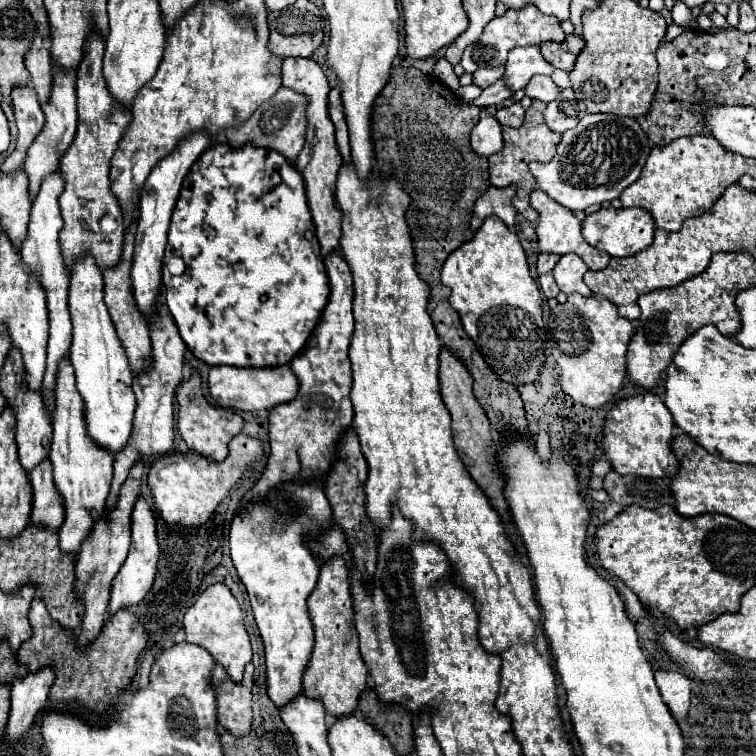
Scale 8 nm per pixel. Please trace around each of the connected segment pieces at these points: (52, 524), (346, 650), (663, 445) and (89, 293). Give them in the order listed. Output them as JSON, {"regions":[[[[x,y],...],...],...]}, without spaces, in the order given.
{"regions":[[[[42,460],[32,472],[30,482],[34,488],[34,504],[32,504],[32,522],[42,524],[50,530],[58,530],[64,522],[64,500],[60,492],[56,490],[54,476],[52,476],[52,464],[50,460]]],[[[332,558],[320,568],[318,584],[308,596],[308,610],[314,624],[316,644],[310,666],[304,674],[304,696],[322,700],[326,712],[334,718],[350,716],[358,710],[360,694],[368,688],[368,668],[358,650],[348,566],[342,558]]],[[[656,394],[630,396],[614,404],[608,412],[602,432],[602,450],[606,452],[614,472],[646,478],[674,476],[678,472],[678,460],[670,448],[674,428],[676,424],[672,414],[664,408],[664,402]]],[[[90,254],[78,258],[74,260],[70,272],[72,272],[68,292],[68,308],[72,316],[70,360],[76,370],[76,386],[86,404],[86,424],[90,436],[100,446],[116,454],[128,442],[136,408],[130,362],[108,316],[108,308],[104,304],[102,272],[96,266],[96,260]]]]}

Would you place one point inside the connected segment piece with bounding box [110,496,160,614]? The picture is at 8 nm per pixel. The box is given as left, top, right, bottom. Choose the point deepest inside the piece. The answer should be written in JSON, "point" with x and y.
{"point":[136,576]}

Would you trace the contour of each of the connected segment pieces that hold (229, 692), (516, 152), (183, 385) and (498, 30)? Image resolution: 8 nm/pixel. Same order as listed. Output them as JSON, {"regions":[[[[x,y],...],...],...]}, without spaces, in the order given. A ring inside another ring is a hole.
{"regions":[[[[216,664],[212,670],[212,686],[218,704],[218,724],[224,726],[234,736],[244,736],[250,732],[252,724],[252,686],[236,684],[230,680],[226,670]]],[[[532,100],[532,106],[526,110],[524,124],[520,128],[502,128],[504,148],[488,158],[488,164],[490,164],[490,168],[488,168],[490,170],[490,182],[496,188],[502,188],[502,186],[508,186],[508,184],[516,184],[518,186],[518,192],[516,192],[516,198],[514,198],[514,208],[518,210],[518,214],[522,214],[530,222],[536,222],[538,220],[538,212],[530,206],[530,194],[532,194],[532,190],[536,190],[536,178],[528,170],[528,164],[532,160],[550,162],[554,158],[556,146],[560,144],[560,138],[562,138],[562,134],[556,134],[556,132],[552,132],[546,126],[544,116],[542,116],[544,114],[544,108],[546,108],[544,102]]],[[[192,372],[192,376],[186,382],[180,382],[178,388],[176,388],[178,430],[180,430],[180,434],[184,438],[184,442],[188,444],[188,448],[192,448],[192,450],[200,452],[202,456],[208,456],[208,458],[212,458],[216,462],[222,462],[228,456],[228,442],[236,434],[240,434],[240,430],[242,430],[240,428],[242,426],[242,420],[236,418],[230,410],[210,406],[204,398],[200,398],[200,404],[198,404],[198,396],[204,396],[202,394],[202,380],[200,380],[200,374],[198,372]],[[188,394],[194,396],[192,402],[188,400]]],[[[526,6],[522,10],[506,10],[504,16],[490,20],[484,26],[484,32],[478,42],[466,46],[462,54],[462,68],[466,72],[476,72],[480,68],[494,68],[506,64],[506,54],[516,46],[532,46],[542,42],[562,42],[566,34],[560,28],[560,22],[552,16],[544,16],[536,6]]]]}

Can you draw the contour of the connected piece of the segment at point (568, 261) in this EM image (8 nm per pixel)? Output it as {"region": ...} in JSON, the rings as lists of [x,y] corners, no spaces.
{"region":[[[564,254],[560,262],[554,266],[554,278],[564,294],[582,294],[582,296],[592,296],[588,286],[584,284],[582,276],[588,270],[588,266],[582,262],[580,256],[576,254]]]}

